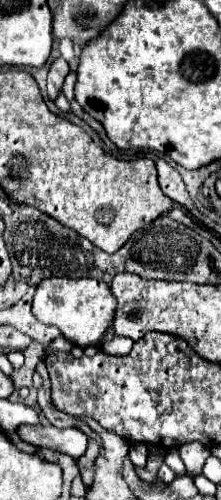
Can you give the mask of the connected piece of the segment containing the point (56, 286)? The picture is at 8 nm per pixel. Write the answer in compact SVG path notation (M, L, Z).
M51 277L51 279L43 279L37 285L33 297L33 315L47 325L55 325L75 345L89 347L89 345L97 345L97 341L109 329L115 313L115 305L117 301L111 295L109 285L103 281L97 281L93 277L79 277L79 279Z

